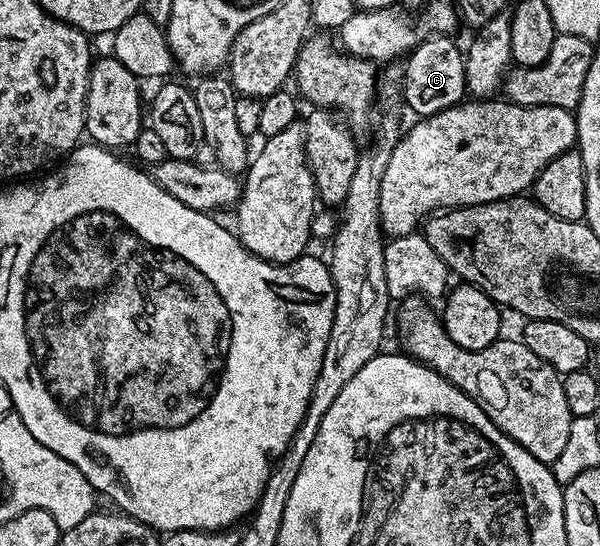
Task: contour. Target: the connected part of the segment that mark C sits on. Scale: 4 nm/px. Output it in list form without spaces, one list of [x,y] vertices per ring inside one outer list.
[[[435,34],[422,39],[413,50],[409,51],[406,62],[406,75],[400,81],[400,94],[404,106],[414,113],[414,116],[427,118],[436,112],[444,112],[458,105],[467,97],[466,60],[463,47],[454,43],[453,37]]]

